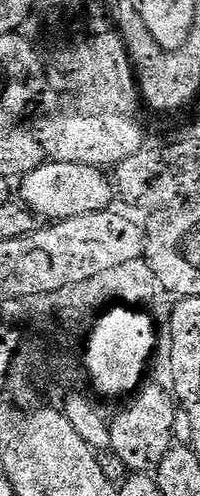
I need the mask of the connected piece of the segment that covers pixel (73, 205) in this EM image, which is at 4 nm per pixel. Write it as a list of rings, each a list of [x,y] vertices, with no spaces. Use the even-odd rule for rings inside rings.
[[[52,160],[44,161],[36,170],[22,175],[18,197],[24,206],[40,219],[48,223],[64,222],[73,216],[89,216],[93,212],[101,212],[112,205],[111,197],[116,197],[117,191],[112,179],[107,178],[102,169],[89,164],[59,163]]]

